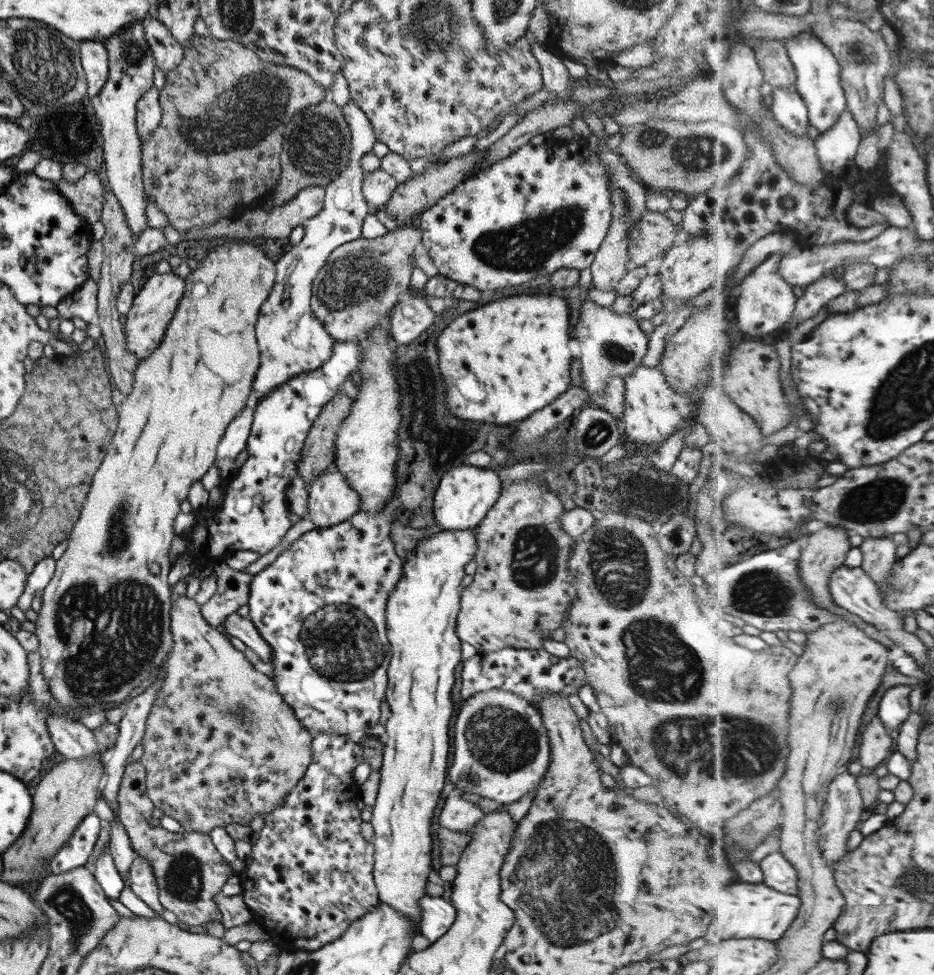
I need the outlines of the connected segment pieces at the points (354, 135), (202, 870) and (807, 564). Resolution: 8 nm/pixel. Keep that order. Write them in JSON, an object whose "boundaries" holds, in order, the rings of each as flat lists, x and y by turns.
{"boundaries":[[[351,100,340,110,350,134,347,166,333,182,324,187,321,210,302,222,304,233,300,242,274,262,273,286,260,306,255,324,259,362,252,382,256,402,294,376,319,368,332,353,335,340,327,334,310,309,311,285,334,248,360,237,362,220,367,216,367,203,361,194,360,160,376,141,369,120]],[[131,758,126,762,123,776,116,797,116,814,118,821,123,825,125,832,130,840,130,845,135,856,144,858,150,866,157,885,158,901,160,905,175,914,178,922,183,922,187,926,203,926,210,920,220,920,220,910,216,907,214,896,220,892,220,888,225,881,237,872,234,872,232,866,221,858,220,853,214,847,208,834,200,832,169,832,162,828,155,828,149,825,151,810,154,808,151,801,145,795,145,769,140,761,129,763]],[[822,525,822,527,811,534,800,556,801,580,803,580,803,584,811,590,811,600,815,601,820,607,827,608,827,611,845,618,847,622,857,626,857,628,863,630,867,636,872,637,875,641,881,642,881,644,887,646,888,649,897,647,895,642,885,636,885,634,881,634,877,628,865,622,865,620,861,619,858,615,840,607,833,601,831,575,833,571,837,570,841,565,844,565,849,551,852,550,851,542,849,542,850,535,851,533,845,530,845,528,833,528,833,525]]]}

